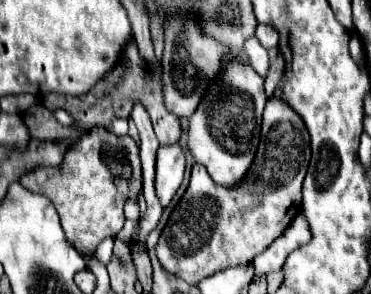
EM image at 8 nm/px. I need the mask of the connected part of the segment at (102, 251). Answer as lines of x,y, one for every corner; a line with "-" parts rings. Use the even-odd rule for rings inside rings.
106,238
106,240
102,240
100,244
98,244
98,248
94,250
94,258
98,260
98,262
102,262
104,266
110,262
110,258
112,258
112,244
114,244
114,240
112,238

